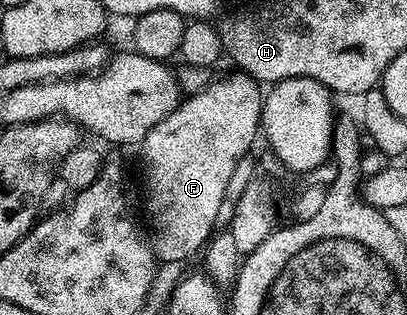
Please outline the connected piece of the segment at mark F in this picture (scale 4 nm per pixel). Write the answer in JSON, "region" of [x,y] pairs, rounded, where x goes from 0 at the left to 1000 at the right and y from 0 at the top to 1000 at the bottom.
{"region":[[[592,229],[518,257],[506,283],[469,298],[344,454],[349,476],[349,578],[359,587],[359,679],[378,727],[373,778],[391,835],[457,838],[477,803],[494,797],[528,740],[541,635],[558,606],[560,571],[595,498],[612,492],[624,435],[644,397],[649,286],[636,263]]]}

